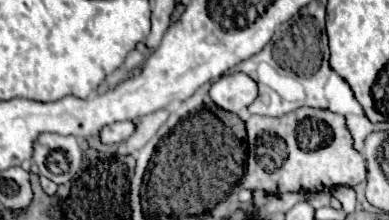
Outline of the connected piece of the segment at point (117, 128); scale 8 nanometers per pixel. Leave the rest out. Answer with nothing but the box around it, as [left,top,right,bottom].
[102,121,136,143]

